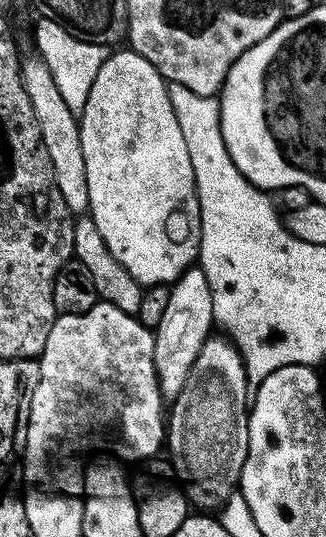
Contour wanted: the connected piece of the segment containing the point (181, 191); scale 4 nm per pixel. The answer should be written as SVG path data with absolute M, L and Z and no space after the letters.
M129 47L122 48L114 51L119 53L111 52L107 56L80 114L78 130L84 147L84 167L88 171L88 213L94 218L104 243L108 243L108 251L120 259L132 279L144 287L170 285L198 260L202 224L192 159L180 123L176 123L172 99L168 99L168 82L144 55Z

